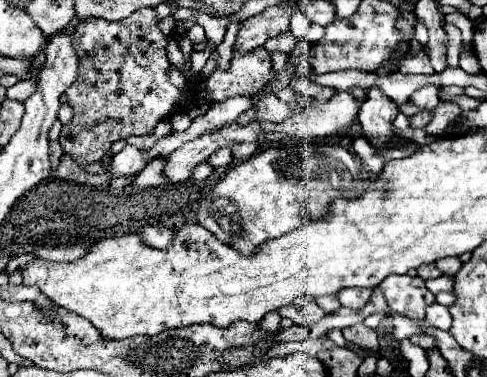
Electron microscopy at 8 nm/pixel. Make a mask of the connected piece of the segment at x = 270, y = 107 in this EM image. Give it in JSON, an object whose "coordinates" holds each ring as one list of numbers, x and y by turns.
{"coordinates":[[269,94,269,96,263,96,259,102,257,102,257,120,267,120,267,122,283,122,287,116,291,116,291,112,295,108,301,108,303,102,299,104,283,104,277,96]]}

